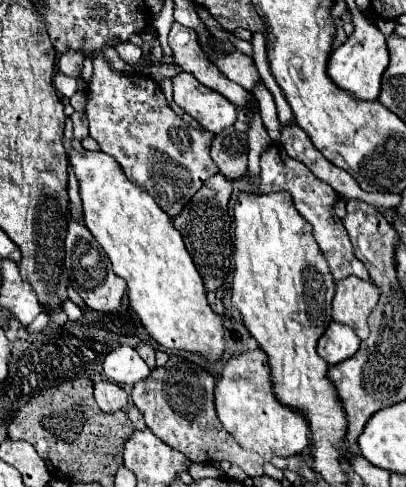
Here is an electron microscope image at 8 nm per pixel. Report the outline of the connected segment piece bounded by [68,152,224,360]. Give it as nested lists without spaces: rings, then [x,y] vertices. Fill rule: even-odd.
[[[104,152],[68,154],[70,166],[80,184],[80,198],[84,204],[84,224],[104,248],[106,256],[114,266],[114,274],[124,278],[128,284],[130,306],[138,314],[148,334],[158,340],[164,348],[178,348],[198,352],[208,360],[218,360],[224,352],[224,326],[222,318],[208,306],[206,290],[190,254],[182,242],[182,234],[174,228],[172,218],[152,200],[152,196],[126,178],[124,168]]]

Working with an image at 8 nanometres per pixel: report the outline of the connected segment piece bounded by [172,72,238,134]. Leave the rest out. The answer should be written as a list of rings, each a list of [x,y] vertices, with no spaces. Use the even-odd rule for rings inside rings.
[[[180,72],[172,76],[172,88],[174,102],[208,132],[218,134],[236,122],[238,108],[216,90],[200,84],[192,74]]]

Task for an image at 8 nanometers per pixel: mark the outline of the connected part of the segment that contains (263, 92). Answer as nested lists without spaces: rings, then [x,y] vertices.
[[[259,82],[254,87],[254,95],[256,96],[262,120],[270,139],[277,142],[280,139],[280,122],[277,117],[276,106],[272,94],[265,87],[263,82]]]

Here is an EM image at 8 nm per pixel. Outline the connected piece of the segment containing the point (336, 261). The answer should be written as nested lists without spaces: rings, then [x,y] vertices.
[[[272,144],[270,148],[266,148],[260,156],[260,182],[258,182],[258,190],[260,192],[278,192],[278,190],[286,190],[292,194],[296,208],[300,210],[300,214],[304,216],[304,220],[308,220],[314,226],[314,236],[316,242],[320,244],[320,250],[324,252],[328,266],[332,270],[334,280],[346,278],[346,276],[358,276],[362,280],[370,280],[368,278],[368,270],[364,268],[364,264],[354,256],[350,238],[346,234],[346,228],[342,226],[342,220],[334,214],[334,204],[338,200],[338,192],[326,184],[324,180],[320,180],[318,176],[314,176],[302,162],[290,158],[286,154],[286,150],[278,144]]]

